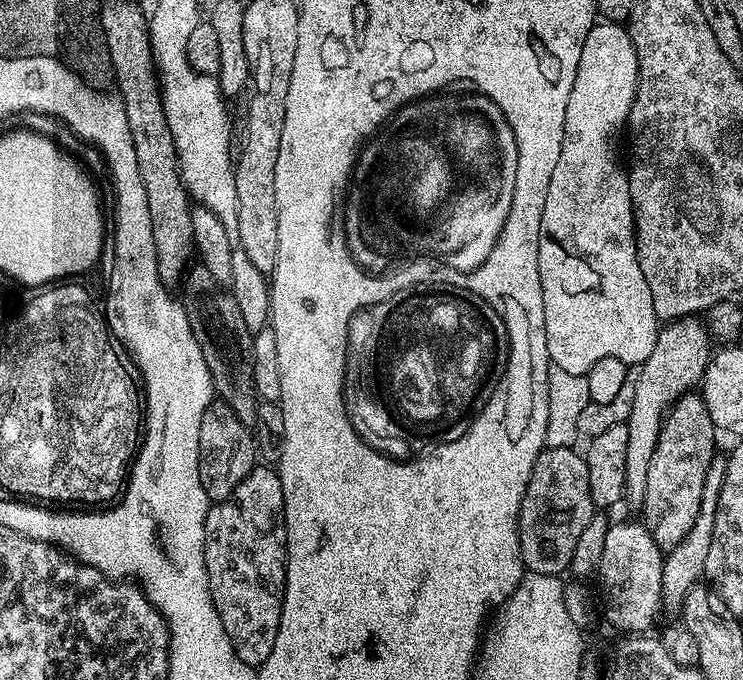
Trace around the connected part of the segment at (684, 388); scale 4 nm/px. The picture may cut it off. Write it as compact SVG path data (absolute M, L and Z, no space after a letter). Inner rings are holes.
M681 318L665 323L656 333L656 345L650 350L650 358L639 365L640 373L634 390L634 406L630 406L628 437L626 438L626 486L625 505L639 509L646 494L646 469L650 466L650 454L658 444L658 434L664 418L679 396L693 391L703 381L704 371L710 359L708 340L710 333L696 318ZM696 384L696 385L695 385Z

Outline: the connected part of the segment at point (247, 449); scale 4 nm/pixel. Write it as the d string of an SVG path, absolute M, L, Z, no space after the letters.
M213 401L213 404L203 412L198 442L200 481L209 501L225 500L234 490L234 486L238 486L238 482L242 482L242 478L246 478L246 474L257 467L255 443L249 429L224 401Z

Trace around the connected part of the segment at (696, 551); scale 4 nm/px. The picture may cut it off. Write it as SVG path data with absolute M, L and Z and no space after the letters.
M723 455L717 456L710 462L710 470L706 470L706 486L702 486L702 506L698 506L698 518L694 518L694 526L664 557L662 566L662 586L660 598L665 609L683 609L686 594L695 584L701 583L706 566L706 554L710 554L710 542L714 539L714 514L718 512L718 494L722 492L722 481L726 479L727 459Z

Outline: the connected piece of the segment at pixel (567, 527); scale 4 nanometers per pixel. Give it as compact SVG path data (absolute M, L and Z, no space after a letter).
M545 447L534 462L518 518L520 553L528 572L551 576L567 573L574 546L578 546L578 537L582 535L582 530L586 530L586 522L590 522L594 514L588 462L576 451L575 447Z

